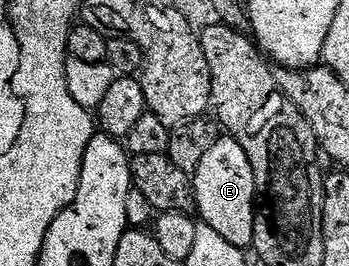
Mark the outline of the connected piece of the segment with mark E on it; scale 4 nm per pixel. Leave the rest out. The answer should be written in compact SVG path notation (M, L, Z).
M229 134L223 135L204 154L200 166L192 173L194 181L194 203L201 223L212 226L216 234L221 234L232 246L249 249L254 242L254 210L256 193L252 162L244 154L244 146L236 142Z

